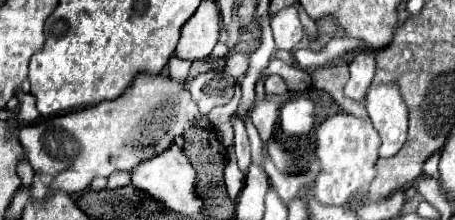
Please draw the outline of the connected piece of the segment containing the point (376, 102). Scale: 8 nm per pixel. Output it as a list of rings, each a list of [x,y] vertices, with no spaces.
[[[371,86],[365,98],[365,110],[381,134],[381,156],[395,156],[407,138],[407,106],[401,100],[399,86]]]

